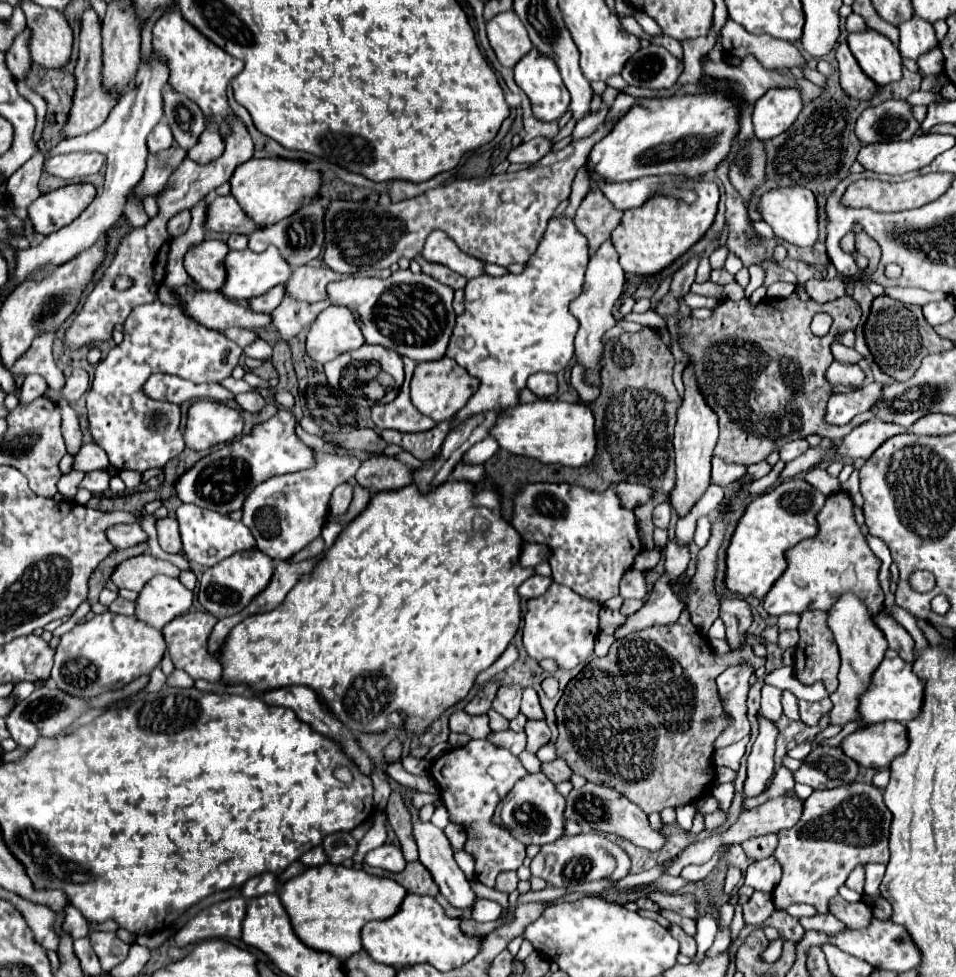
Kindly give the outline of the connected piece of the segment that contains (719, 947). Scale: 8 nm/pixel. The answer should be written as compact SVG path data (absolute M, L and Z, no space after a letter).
M728 929L718 931L714 943L706 952L706 955L709 957L714 957L714 955L720 954L722 951L725 951L730 946L729 940L729 933Z

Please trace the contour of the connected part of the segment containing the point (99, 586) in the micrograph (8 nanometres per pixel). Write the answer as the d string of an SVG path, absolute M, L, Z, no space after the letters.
M140 543L134 547L130 547L130 549L116 549L116 551L112 551L112 555L108 555L108 557L106 557L98 567L96 567L96 571L94 571L94 573L92 573L92 577L90 577L88 603L90 603L90 605L94 605L94 603L98 601L98 595L100 595L100 591L104 589L106 581L110 579L110 575L114 573L114 569L116 569L124 559L141 555L146 552L147 549L147 543Z

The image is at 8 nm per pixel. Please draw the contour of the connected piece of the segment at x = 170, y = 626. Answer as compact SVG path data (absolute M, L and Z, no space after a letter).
M188 611L184 615L178 615L170 623L166 623L162 629L162 635L168 643L168 655L174 663L174 667L186 671L194 681L204 679L204 681L216 683L222 679L220 661L208 653L208 637L210 637L210 631L216 625L216 621L218 619L214 615L210 615L208 611Z

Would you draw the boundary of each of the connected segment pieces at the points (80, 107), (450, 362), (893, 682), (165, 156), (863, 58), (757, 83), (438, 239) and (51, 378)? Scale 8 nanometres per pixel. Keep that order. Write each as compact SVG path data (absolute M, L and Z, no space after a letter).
M86 9L82 15L82 31L80 31L80 57L76 63L76 93L74 93L74 103L72 103L72 111L70 111L70 119L64 127L64 135L66 137L76 137L76 135L84 135L96 127L100 127L108 113L110 107L114 107L114 103L110 103L110 99L106 99L106 95L102 95L102 79L98 79L98 75L102 75L102 37L100 37L100 17L94 9Z
M442 357L438 361L426 361L426 363L418 363L414 377L412 377L412 385L410 385L410 397L414 407L422 413L432 417L436 423L456 415L468 401L470 397L478 391L480 383L476 377L468 375L454 359L450 357Z
M900 657L884 659L878 665L878 669L872 673L872 679L858 703L860 703L858 719L852 719L850 723L846 723L836 737L822 741L822 745L836 747L836 745L840 745L842 737L850 735L858 727L866 727L866 725L874 725L874 723L882 723L882 721L898 721L898 723L912 721L920 713L920 707L922 707L922 681L912 673L912 665L902 661Z
M174 145L166 151L148 155L146 175L142 175L142 179L138 181L138 187L130 191L130 197L140 199L140 201L144 197L158 197L158 191L166 187L166 179L170 179L170 175L174 173L174 167L178 167L178 163L182 163L186 155L188 153L182 147L174 147Z
M872 29L850 33L848 47L862 71L880 87L902 77L902 57L886 35Z
M746 57L740 65L728 65L728 63L704 62L704 73L718 78L722 83L728 83L738 95L742 95L746 101L752 103L758 101L766 91L772 87L794 87L802 95L802 103L810 103L810 99L816 99L822 93L822 87L796 79L790 69L764 69L754 57Z
M442 231L430 233L426 239L426 247L422 251L424 261L428 263L442 263L452 271L464 275L466 279L478 277L484 273L484 263L480 259L472 259L470 255L462 253L452 239L448 239Z
M46 333L46 335L36 337L34 343L30 345L30 349L18 359L18 363L14 363L10 373L12 375L24 375L24 377L30 373L40 373L40 375L44 375L50 389L62 391L65 377L54 363L52 341L54 341L54 333Z

